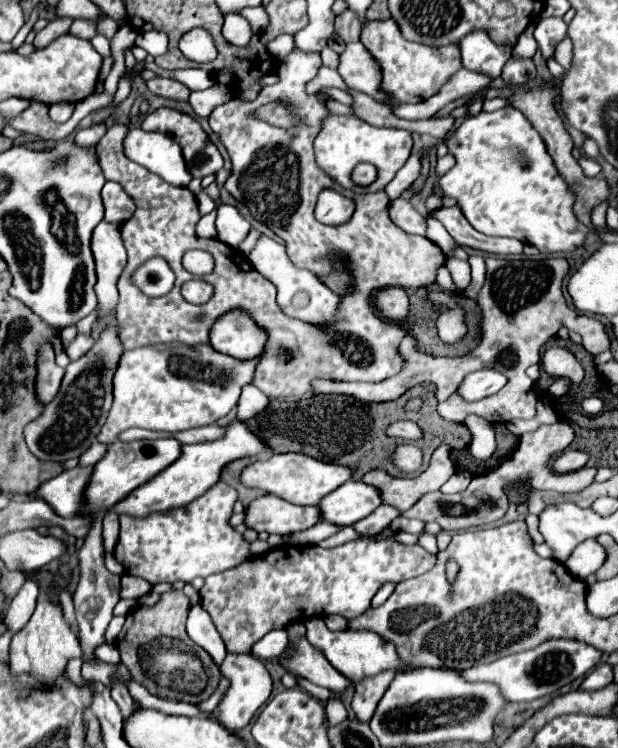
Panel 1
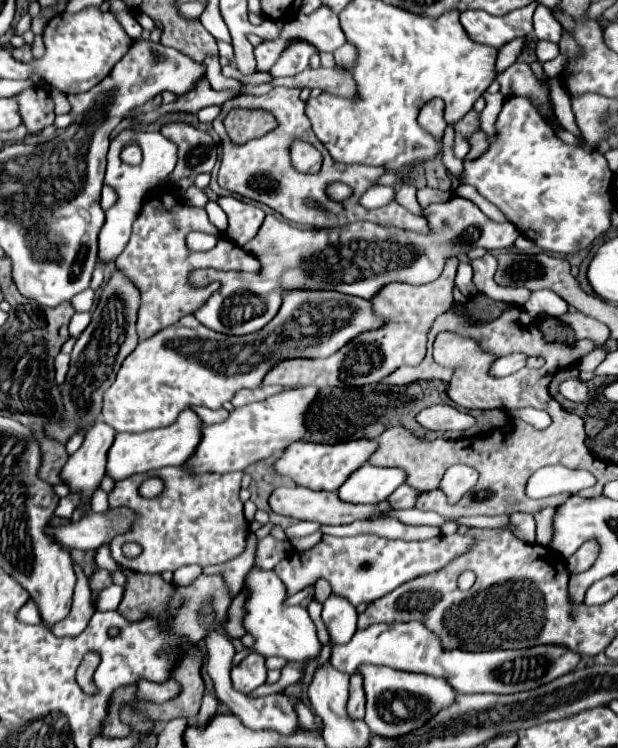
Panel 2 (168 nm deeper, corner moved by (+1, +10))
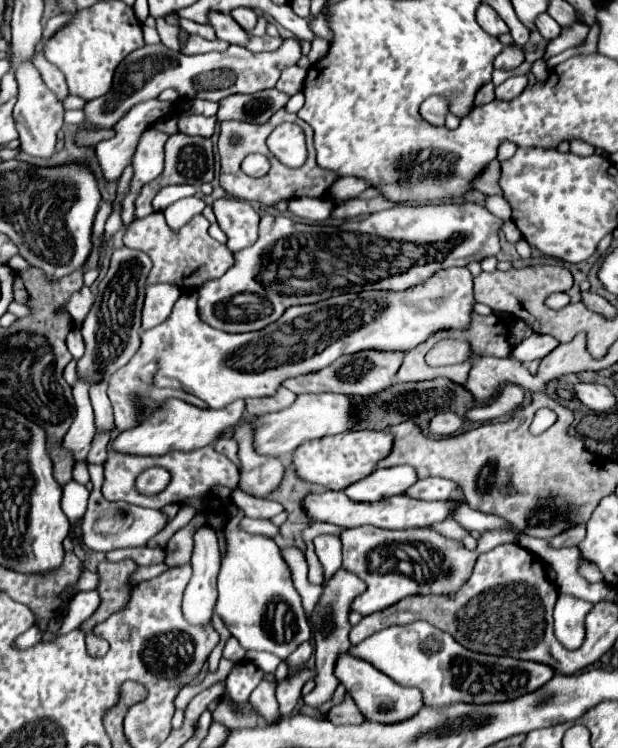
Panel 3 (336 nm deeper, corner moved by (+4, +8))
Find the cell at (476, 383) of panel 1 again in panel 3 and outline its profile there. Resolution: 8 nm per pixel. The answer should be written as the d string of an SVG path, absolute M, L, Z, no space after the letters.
M532 334L522 344L518 344L512 352L512 356L520 362L532 362L548 356L560 342L550 334Z

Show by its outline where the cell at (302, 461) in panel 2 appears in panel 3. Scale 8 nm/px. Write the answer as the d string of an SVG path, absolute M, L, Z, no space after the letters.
M350 430L346 434L336 434L336 436L304 442L302 446L296 448L292 462L302 480L326 486L330 490L344 490L350 484L370 476L374 468L378 466L378 460L390 454L392 444L394 444L394 436L390 436L388 430L382 430L382 432Z

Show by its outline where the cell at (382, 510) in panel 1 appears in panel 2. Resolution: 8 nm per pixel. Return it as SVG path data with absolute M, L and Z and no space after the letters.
M401 484L401 486L387 498L387 502L389 502L389 506L391 506L393 510L399 510L399 508L413 508L417 496L419 496L417 490L413 490L413 488L407 486L407 484Z

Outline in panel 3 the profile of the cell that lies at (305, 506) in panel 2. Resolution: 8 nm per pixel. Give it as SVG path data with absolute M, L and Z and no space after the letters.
M332 490L322 492L322 494L310 494L304 500L304 508L306 508L306 512L312 520L330 522L330 524L336 524L336 526L342 526L342 528L372 524L372 526L388 528L388 530L432 526L436 522L442 522L442 520L450 518L456 512L458 506L460 506L460 502L454 500L454 498L440 500L440 502L426 502L426 500L414 500L406 494L390 496L390 498L378 500L378 502L356 502L356 500L350 500L344 492L332 492Z

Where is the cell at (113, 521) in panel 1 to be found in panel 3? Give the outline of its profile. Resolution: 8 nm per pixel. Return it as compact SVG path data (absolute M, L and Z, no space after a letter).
M96 432L92 440L92 448L88 452L88 462L90 464L104 464L108 454L106 454L106 444L110 440L110 432Z

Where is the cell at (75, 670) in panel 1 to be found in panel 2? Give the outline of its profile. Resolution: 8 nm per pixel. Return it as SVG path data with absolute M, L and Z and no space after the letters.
M75 566L75 574L77 574L77 586L75 586L75 594L73 594L73 608L65 620L57 622L51 628L51 632L61 638L75 638L75 634L81 634L81 630L85 630L89 618L95 612L95 610L89 610L89 580L87 580L87 576L83 576L79 566Z

